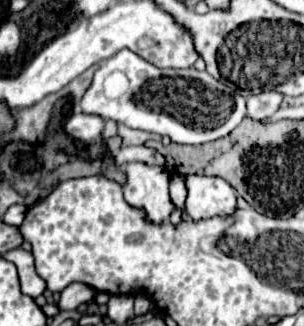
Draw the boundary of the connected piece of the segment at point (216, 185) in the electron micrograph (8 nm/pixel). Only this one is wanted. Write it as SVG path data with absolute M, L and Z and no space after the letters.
M187 176L185 212L193 220L225 216L235 212L237 192L223 178L217 176Z

